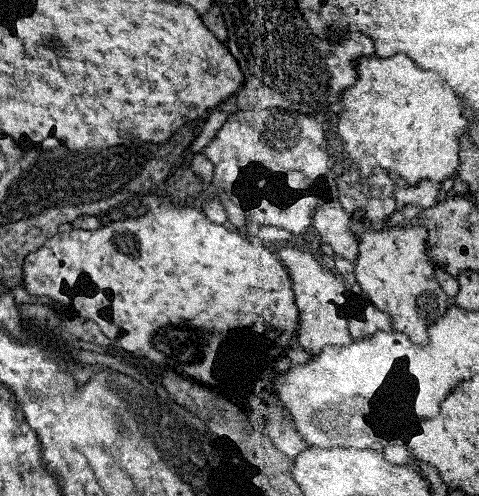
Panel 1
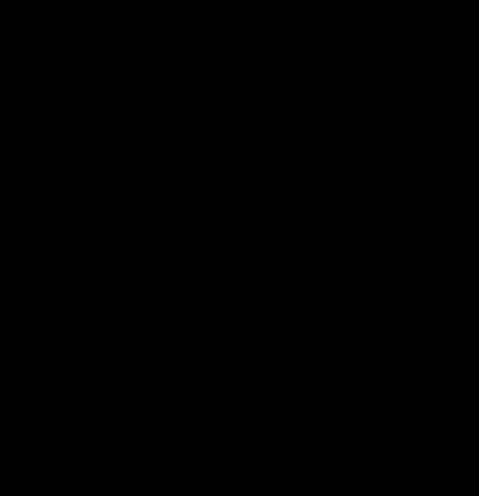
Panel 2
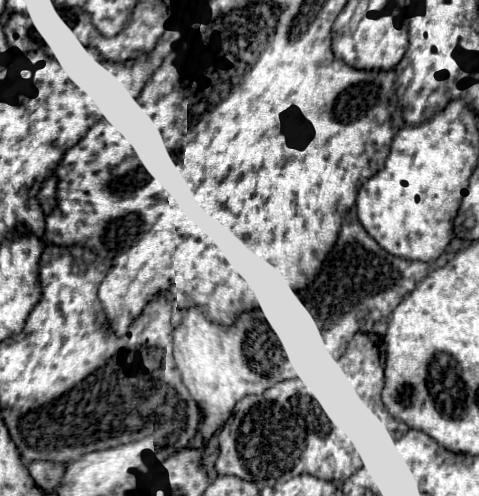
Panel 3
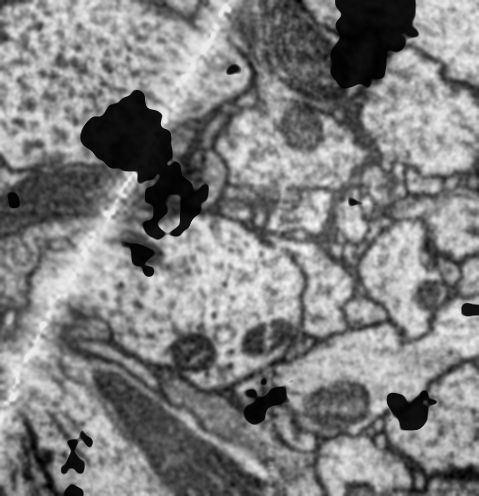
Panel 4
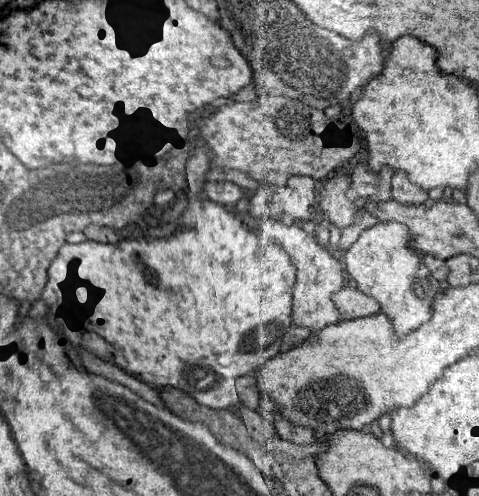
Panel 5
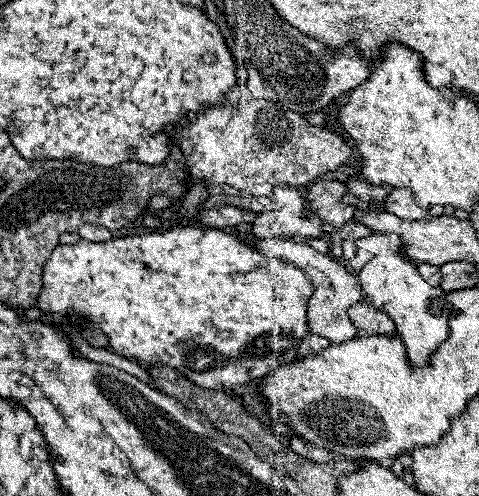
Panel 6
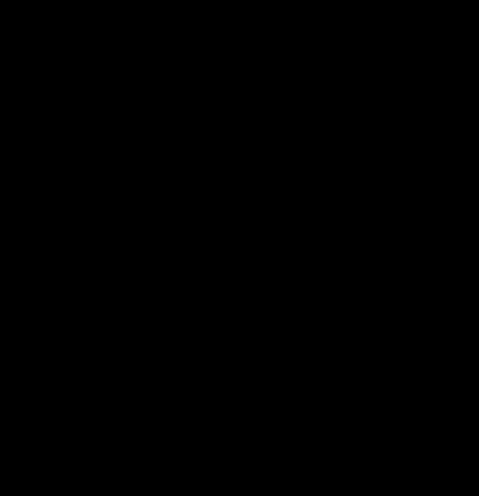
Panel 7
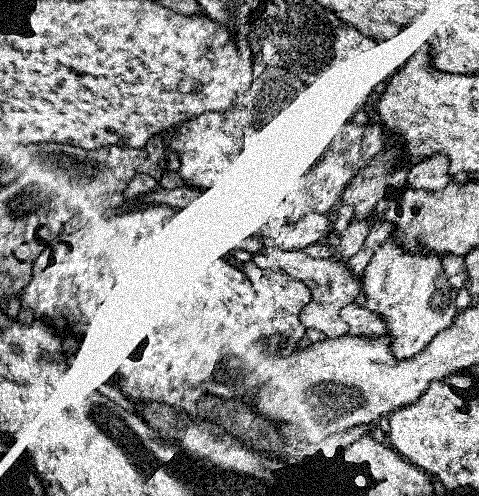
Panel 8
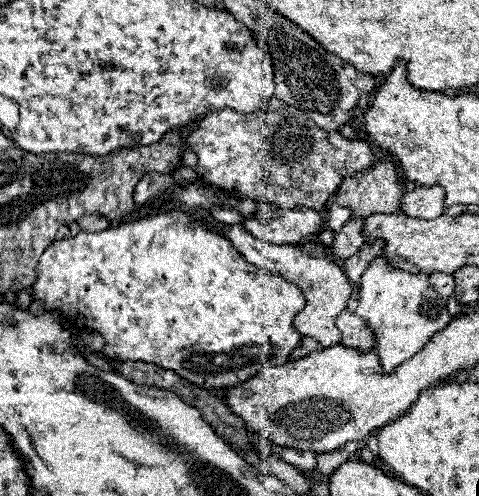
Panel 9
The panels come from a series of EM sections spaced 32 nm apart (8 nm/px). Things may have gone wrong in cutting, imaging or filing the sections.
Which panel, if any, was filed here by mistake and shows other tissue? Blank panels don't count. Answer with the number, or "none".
3

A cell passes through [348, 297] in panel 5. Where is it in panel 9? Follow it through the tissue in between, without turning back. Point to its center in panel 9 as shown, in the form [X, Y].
[355, 336]

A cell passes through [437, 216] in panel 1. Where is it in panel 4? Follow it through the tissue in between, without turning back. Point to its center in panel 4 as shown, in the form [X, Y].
[459, 222]

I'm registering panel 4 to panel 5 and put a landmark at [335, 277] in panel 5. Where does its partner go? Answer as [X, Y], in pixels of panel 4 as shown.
[345, 286]

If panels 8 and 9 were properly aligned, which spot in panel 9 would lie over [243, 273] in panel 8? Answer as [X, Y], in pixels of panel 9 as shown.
[232, 241]

